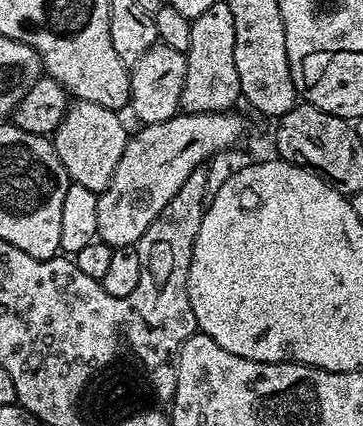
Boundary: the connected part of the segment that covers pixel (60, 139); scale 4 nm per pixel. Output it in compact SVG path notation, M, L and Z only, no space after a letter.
M83 99L67 106L65 117L54 130L52 142L56 157L60 157L60 165L64 165L71 183L100 193L112 181L112 173L116 173L116 165L120 165L128 138L122 117L119 112L104 109L104 105L92 105L92 101Z

